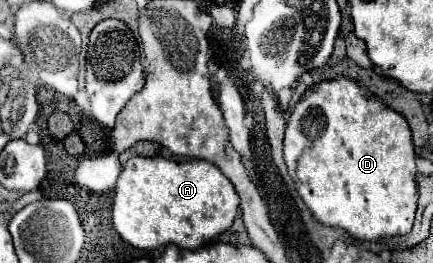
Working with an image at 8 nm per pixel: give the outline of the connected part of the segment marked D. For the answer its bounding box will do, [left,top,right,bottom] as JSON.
[283,77,417,241]

